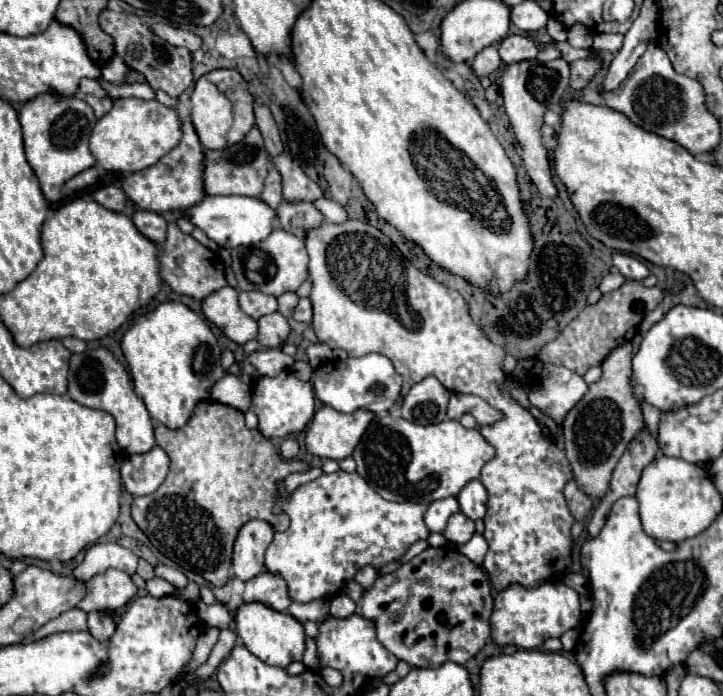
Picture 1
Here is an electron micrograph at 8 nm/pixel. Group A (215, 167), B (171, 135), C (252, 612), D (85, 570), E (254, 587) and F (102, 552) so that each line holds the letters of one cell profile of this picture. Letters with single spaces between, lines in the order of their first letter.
A
B
C
D F
E

